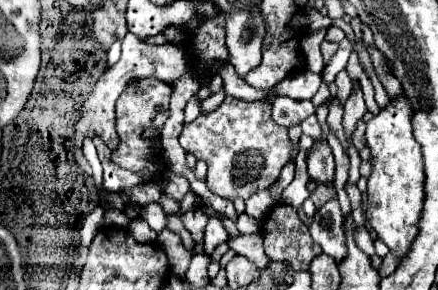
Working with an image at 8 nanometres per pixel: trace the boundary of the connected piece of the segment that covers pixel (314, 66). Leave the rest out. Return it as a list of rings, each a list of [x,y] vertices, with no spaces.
[[[318,29],[318,31],[310,31],[304,35],[302,39],[302,51],[306,53],[306,59],[310,61],[310,69],[314,73],[322,73],[324,69],[324,59],[320,53],[320,43],[324,41],[326,29]]]

